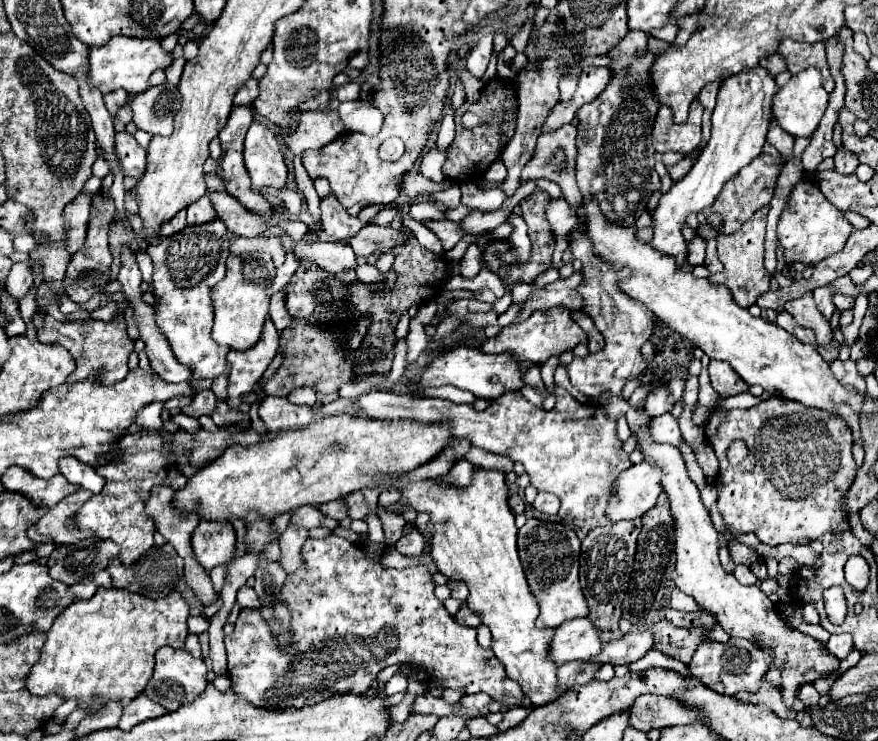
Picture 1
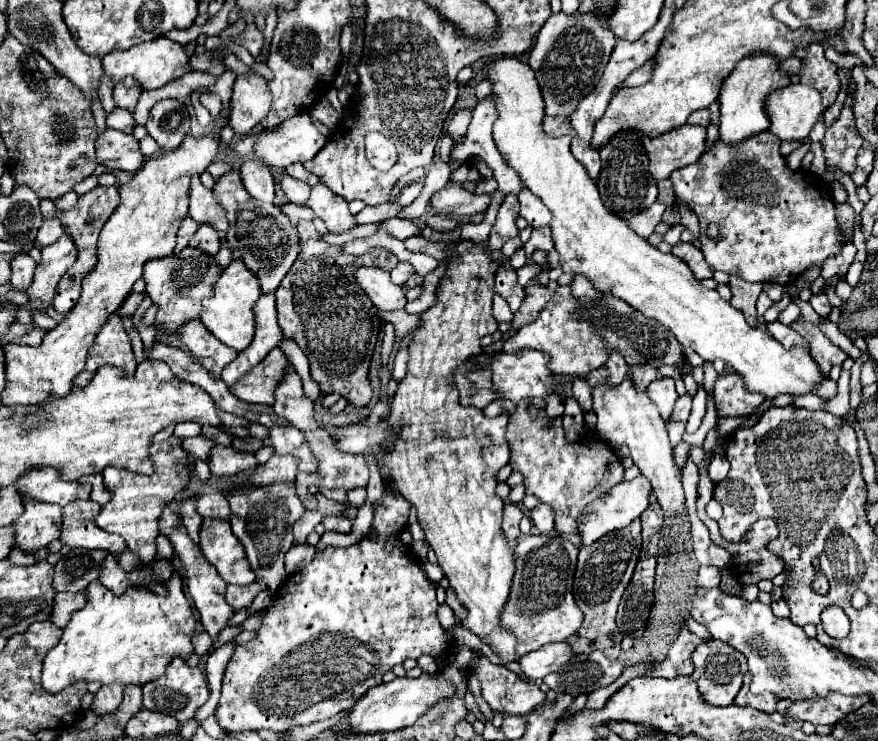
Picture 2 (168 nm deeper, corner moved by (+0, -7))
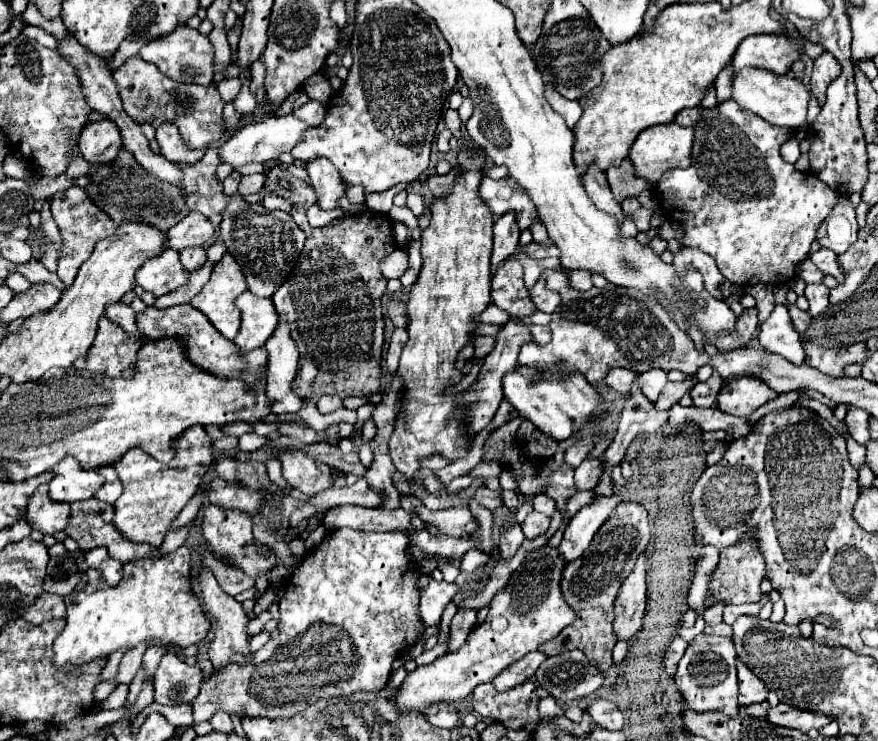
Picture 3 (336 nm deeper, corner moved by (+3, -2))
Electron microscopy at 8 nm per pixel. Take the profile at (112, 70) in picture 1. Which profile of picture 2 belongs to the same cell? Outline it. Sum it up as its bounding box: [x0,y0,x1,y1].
[103,38,191,90]

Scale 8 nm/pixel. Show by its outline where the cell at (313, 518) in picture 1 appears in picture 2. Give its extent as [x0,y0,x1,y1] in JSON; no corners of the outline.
[323,516,353,534]

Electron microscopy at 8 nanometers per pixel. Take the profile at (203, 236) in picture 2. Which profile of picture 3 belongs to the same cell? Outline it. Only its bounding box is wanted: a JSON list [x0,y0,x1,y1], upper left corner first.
[180,247,206,273]

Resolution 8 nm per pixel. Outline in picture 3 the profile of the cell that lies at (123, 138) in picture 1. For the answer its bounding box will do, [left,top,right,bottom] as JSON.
[78,119,122,165]

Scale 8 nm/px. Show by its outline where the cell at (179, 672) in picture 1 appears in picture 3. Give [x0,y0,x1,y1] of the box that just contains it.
[154,653,204,705]

